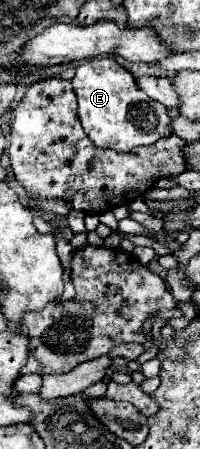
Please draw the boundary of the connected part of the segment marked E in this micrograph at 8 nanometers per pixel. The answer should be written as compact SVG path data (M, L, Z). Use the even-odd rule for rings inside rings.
M109 57L91 59L77 67L71 83L79 101L77 113L81 125L95 147L129 153L139 145L153 145L155 141L173 135L167 107L147 97L137 87L133 75L125 71L117 61Z

